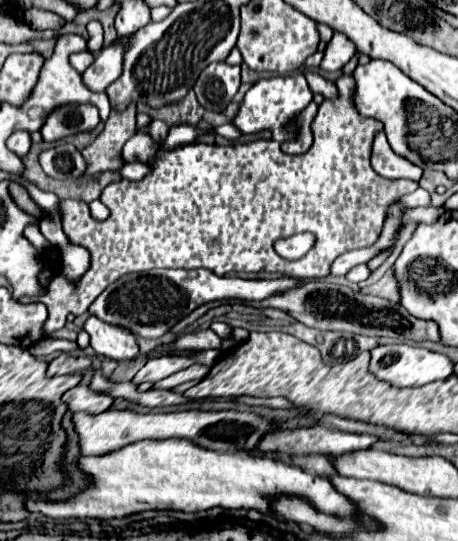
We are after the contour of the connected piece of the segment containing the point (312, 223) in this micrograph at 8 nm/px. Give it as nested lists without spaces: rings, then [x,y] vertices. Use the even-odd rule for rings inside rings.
[[[352,75],[338,77],[334,85],[338,89],[338,97],[324,99],[324,103],[320,105],[320,111],[314,119],[314,145],[308,149],[308,153],[300,157],[288,157],[286,153],[282,153],[276,141],[262,139],[228,147],[188,143],[182,147],[178,145],[170,151],[158,149],[156,155],[150,159],[150,173],[142,181],[120,179],[110,183],[100,196],[102,203],[110,209],[108,221],[96,221],[90,215],[86,201],[60,201],[64,233],[70,243],[90,249],[90,267],[78,281],[70,281],[62,271],[54,271],[48,291],[44,295],[22,297],[18,301],[44,303],[48,307],[48,321],[44,325],[44,331],[54,333],[64,327],[64,321],[70,313],[82,315],[90,307],[90,303],[108,287],[108,283],[114,283],[122,275],[134,271],[146,271],[154,267],[206,267],[212,269],[216,275],[268,271],[304,279],[326,277],[330,265],[338,255],[372,245],[372,241],[376,241],[382,231],[384,213],[388,211],[388,205],[418,187],[418,183],[410,179],[384,179],[370,167],[372,141],[376,131],[382,129],[382,125],[376,119],[368,119],[356,113],[356,81]],[[304,231],[316,235],[316,245],[308,251],[306,257],[302,257],[300,261],[288,261],[274,251],[272,245],[276,239]]]

